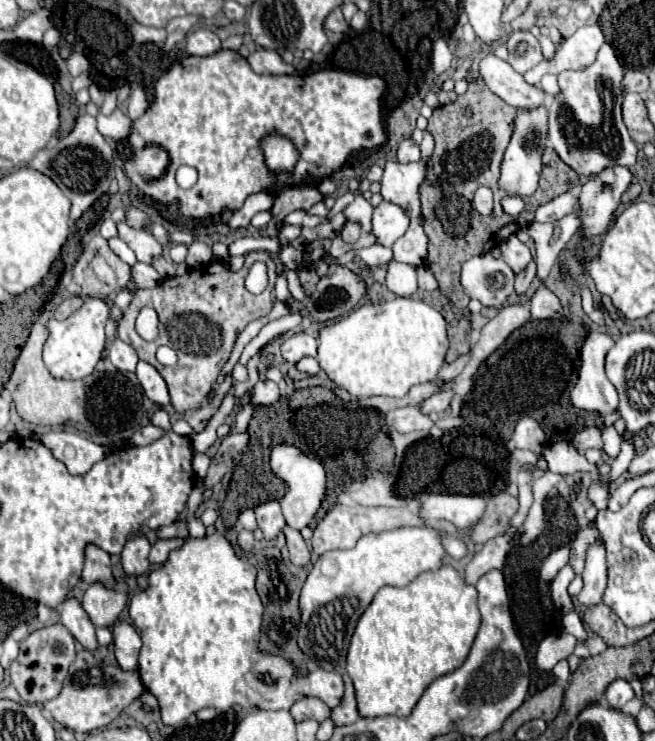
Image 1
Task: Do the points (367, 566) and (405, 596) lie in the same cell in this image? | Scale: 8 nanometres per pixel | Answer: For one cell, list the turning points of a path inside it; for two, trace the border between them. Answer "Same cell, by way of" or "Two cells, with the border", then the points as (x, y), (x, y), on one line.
Two cells, with the border (352, 638), (362, 613), (366, 611), (368, 605), (374, 600), (376, 593), (382, 587), (405, 587), (416, 579), (420, 573), (437, 571), (447, 562)

